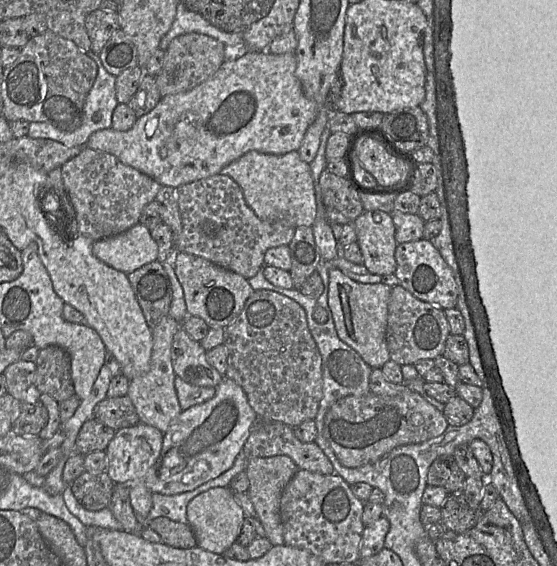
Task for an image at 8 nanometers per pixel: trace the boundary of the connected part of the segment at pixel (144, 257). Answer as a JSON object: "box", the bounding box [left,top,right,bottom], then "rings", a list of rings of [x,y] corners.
{"box":[92,223,158,274],"rings":[[[137,223],[121,234],[94,241],[92,253],[108,266],[129,274],[156,261],[158,245],[150,230]]]}

